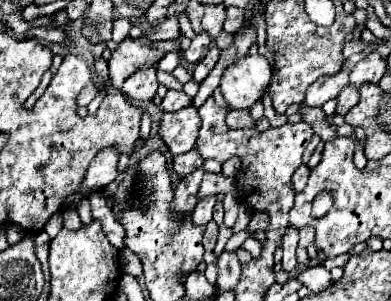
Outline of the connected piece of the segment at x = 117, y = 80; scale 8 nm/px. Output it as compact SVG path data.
M126 38L124 42L118 44L118 48L112 52L112 58L108 60L112 86L116 90L120 90L128 76L132 76L136 70L156 66L164 56L166 56L166 52L162 52L146 42Z

